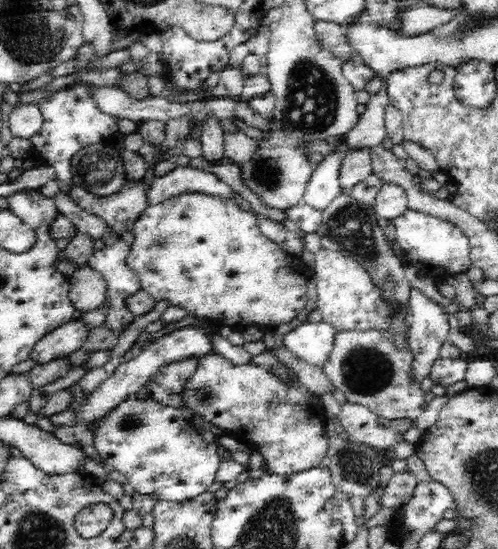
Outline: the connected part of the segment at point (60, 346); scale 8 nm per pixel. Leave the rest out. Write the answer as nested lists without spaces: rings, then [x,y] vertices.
[[[82,317],[71,319],[41,338],[26,359],[36,360],[36,364],[45,364],[50,360],[67,357],[85,344],[91,330],[91,326]]]

